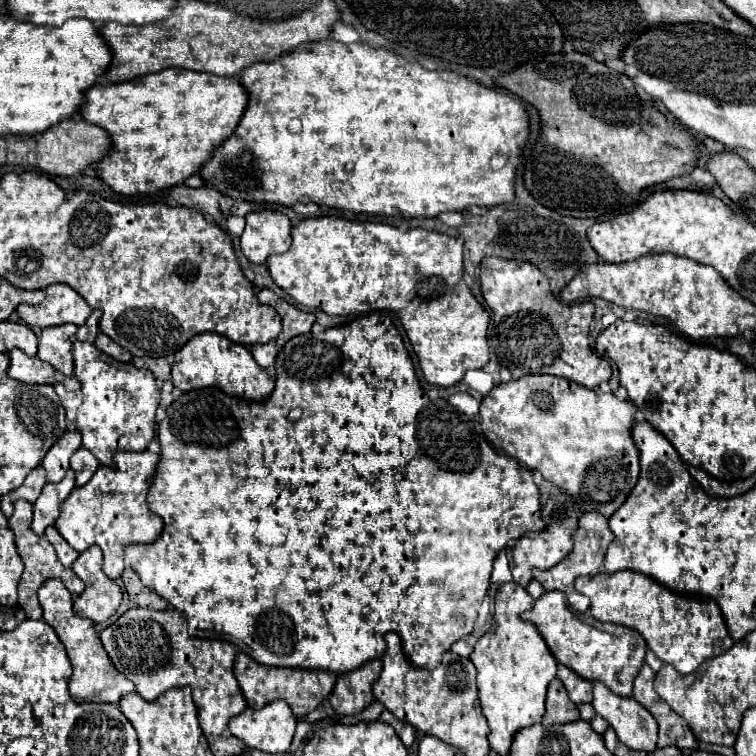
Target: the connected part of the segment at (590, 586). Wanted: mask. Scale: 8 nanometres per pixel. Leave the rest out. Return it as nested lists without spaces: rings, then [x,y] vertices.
[[[602,571],[598,575],[584,575],[576,579],[576,591],[590,599],[590,613],[596,621],[636,629],[662,663],[672,665],[684,675],[734,645],[724,615],[714,601],[672,593],[650,577],[642,577],[642,573],[620,571],[612,575]]]

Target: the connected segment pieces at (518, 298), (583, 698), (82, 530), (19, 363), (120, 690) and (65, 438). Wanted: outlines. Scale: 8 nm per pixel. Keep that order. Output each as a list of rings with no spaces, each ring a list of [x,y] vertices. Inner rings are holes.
[[[486,257],[480,263],[480,283],[482,283],[482,295],[486,305],[490,307],[490,329],[488,329],[488,341],[494,349],[498,361],[502,367],[506,367],[514,379],[528,375],[528,373],[548,373],[556,377],[570,379],[584,387],[598,387],[600,383],[608,381],[612,375],[610,363],[596,355],[588,345],[588,327],[594,317],[594,303],[586,305],[566,305],[560,299],[556,299],[550,279],[536,269],[536,265],[528,261],[516,261],[516,259],[502,259],[502,257]]]
[[[558,665],[558,677],[562,679],[570,699],[576,705],[592,701],[592,681],[584,681],[582,677],[576,677],[576,673],[572,673],[572,669],[564,669],[564,665]]]
[[[116,453],[118,467],[100,465],[94,477],[84,485],[76,487],[68,499],[60,505],[60,517],[56,529],[78,553],[92,545],[98,545],[104,553],[104,573],[110,579],[118,579],[124,571],[124,547],[128,543],[152,543],[162,533],[162,519],[148,509],[148,489],[154,481],[160,455],[142,453]]]
[[[20,349],[10,351],[10,369],[8,375],[12,379],[24,381],[24,383],[38,383],[38,385],[54,385],[54,367],[40,361],[38,357],[30,357],[26,353],[22,353]]]
[[[50,579],[38,589],[38,601],[44,611],[44,621],[54,627],[56,635],[60,637],[70,663],[72,663],[72,677],[68,681],[68,691],[74,701],[96,701],[96,703],[118,703],[124,693],[134,691],[132,681],[128,681],[108,659],[102,641],[94,629],[94,623],[88,619],[78,617],[72,611],[72,595],[64,587],[60,579]]]
[[[68,431],[46,453],[46,457],[42,461],[42,467],[46,469],[46,475],[48,475],[50,483],[58,483],[66,475],[68,461],[72,457],[72,453],[80,449],[80,445],[82,445],[82,435],[78,431]]]

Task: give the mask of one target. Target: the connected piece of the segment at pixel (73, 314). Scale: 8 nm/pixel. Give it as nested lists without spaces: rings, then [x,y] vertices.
[[[64,283],[46,287],[46,299],[42,303],[38,305],[20,303],[16,311],[26,325],[40,329],[64,323],[74,323],[80,327],[92,313],[88,303]]]

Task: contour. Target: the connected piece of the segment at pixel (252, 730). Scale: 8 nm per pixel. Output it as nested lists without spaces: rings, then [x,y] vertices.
[[[272,701],[264,709],[244,709],[230,719],[230,731],[248,747],[264,753],[286,753],[296,731],[296,717],[284,701]]]

